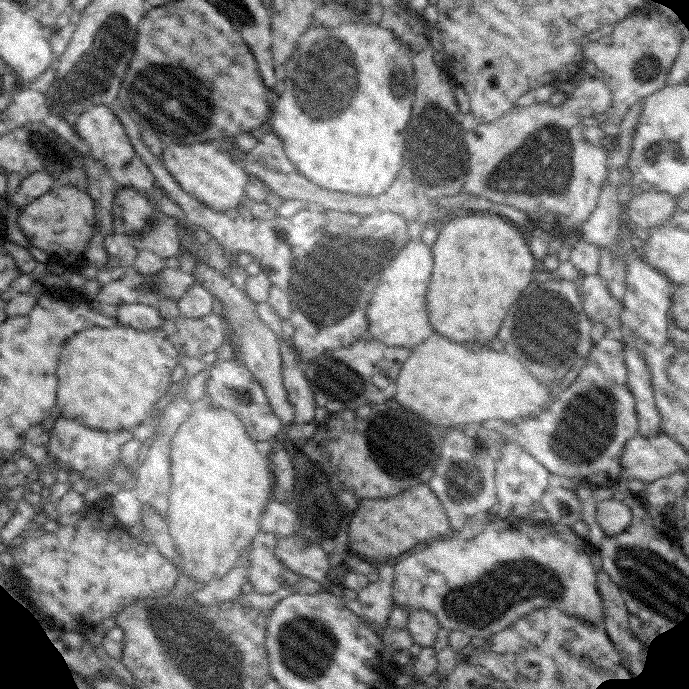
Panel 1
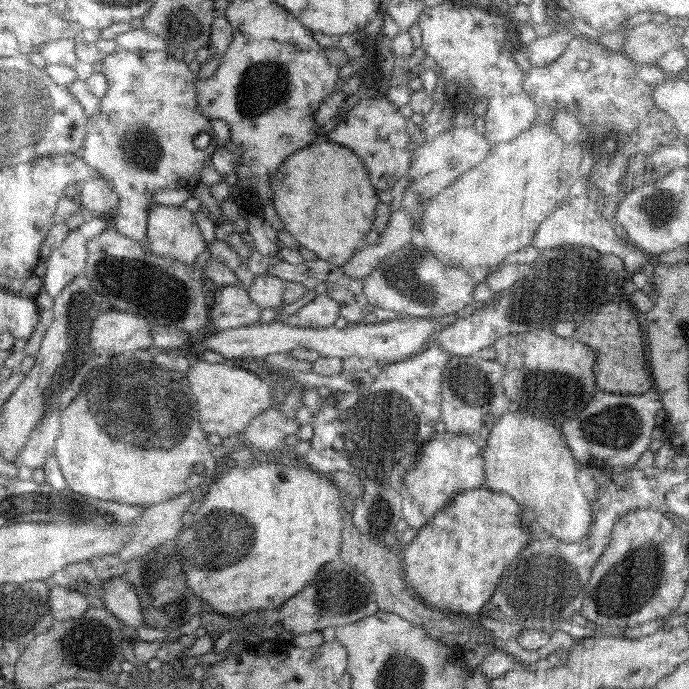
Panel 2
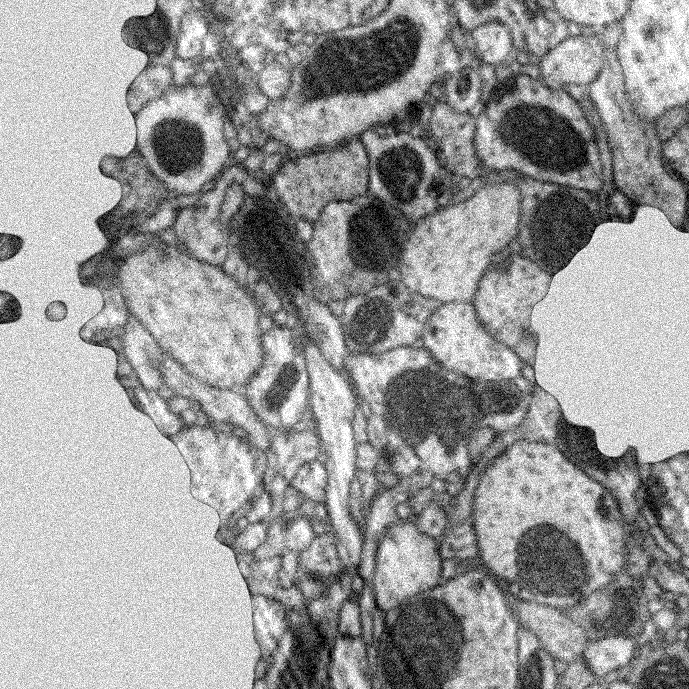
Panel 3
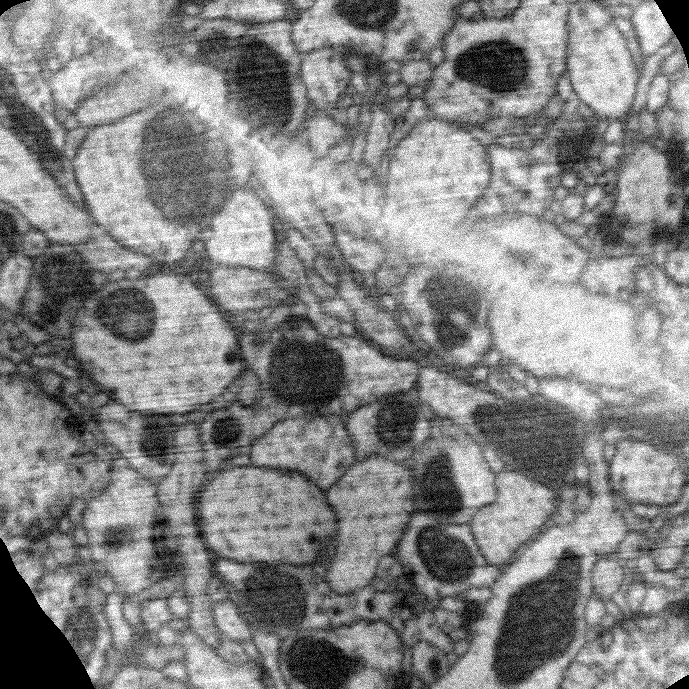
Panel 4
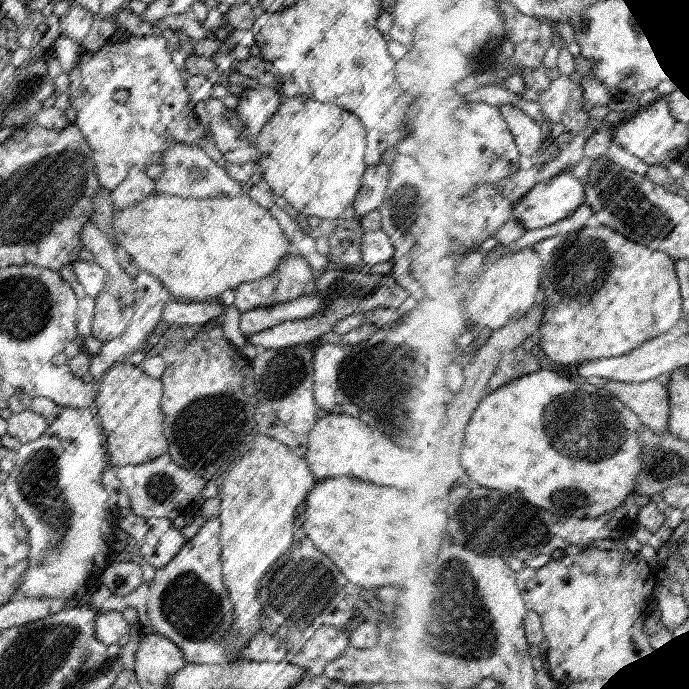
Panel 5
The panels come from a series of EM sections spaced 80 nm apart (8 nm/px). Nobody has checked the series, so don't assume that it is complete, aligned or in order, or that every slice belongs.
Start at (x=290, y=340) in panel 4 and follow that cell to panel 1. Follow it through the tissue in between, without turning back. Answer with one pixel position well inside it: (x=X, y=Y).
(x=329, y=272)

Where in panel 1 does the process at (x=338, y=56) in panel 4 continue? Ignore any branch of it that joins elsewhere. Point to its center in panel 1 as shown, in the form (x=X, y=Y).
(x=61, y=222)

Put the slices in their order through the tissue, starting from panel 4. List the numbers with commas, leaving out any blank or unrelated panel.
4, 2, 3, 1, 5

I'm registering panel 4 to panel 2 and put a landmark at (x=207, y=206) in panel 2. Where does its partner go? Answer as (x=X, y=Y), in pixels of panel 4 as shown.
(x=363, y=90)

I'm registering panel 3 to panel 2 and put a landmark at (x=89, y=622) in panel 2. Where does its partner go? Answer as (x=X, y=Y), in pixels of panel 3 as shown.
(x=641, y=680)

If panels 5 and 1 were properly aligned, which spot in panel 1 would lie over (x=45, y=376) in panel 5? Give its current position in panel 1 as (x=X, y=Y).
(x=373, y=613)

